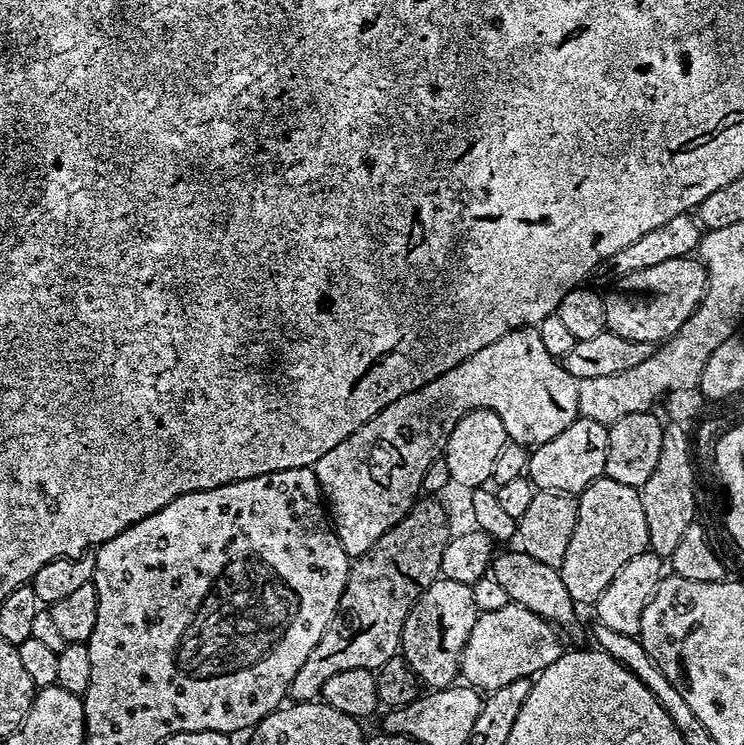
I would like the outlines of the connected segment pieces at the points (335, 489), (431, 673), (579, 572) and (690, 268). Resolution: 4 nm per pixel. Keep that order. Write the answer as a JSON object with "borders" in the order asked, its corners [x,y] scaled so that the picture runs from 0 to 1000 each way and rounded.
{"borders":[[[[711,438],[692,440],[685,448],[669,454],[669,459],[659,459],[659,464],[648,464],[648,470],[642,470],[642,475],[632,475],[632,481],[616,486],[616,491],[610,491],[610,497],[599,497],[599,502],[583,507],[583,513],[573,513],[573,518],[567,518],[551,529],[540,529],[540,534],[524,540],[524,545],[519,545],[508,556],[503,556],[503,561],[497,561],[497,566],[481,572],[481,577],[476,577],[476,583],[470,583],[470,588],[460,588],[460,593],[454,593],[454,599],[449,599],[449,604],[438,604],[438,609],[433,609],[433,615],[427,615],[427,620],[422,624],[422,632],[430,648],[430,659],[438,672],[446,706],[452,711],[452,721],[460,728],[460,738],[465,738],[469,749],[492,744],[492,738],[497,738],[497,733],[503,733],[503,728],[508,722],[513,722],[513,717],[519,711],[530,707],[554,683],[555,677],[566,664],[565,654],[570,650],[570,638],[579,631],[585,617],[587,621],[593,616],[599,593],[605,588],[605,577],[610,577],[610,572],[616,572],[618,562],[632,550],[644,548],[664,550],[675,561],[675,569],[680,572],[680,583],[687,595],[706,599],[733,596],[739,593],[739,588],[750,588],[750,583],[755,583],[755,577],[761,577],[761,572],[766,572],[766,566],[772,566],[780,558],[777,521],[776,510],[758,494],[757,487],[734,471],[734,463],[728,460],[728,454],[723,454],[720,439]]],[[[589,776],[562,803],[540,846],[538,875],[571,925],[605,923],[618,905],[618,879],[641,830],[633,784]]],[[[816,642],[800,644],[793,654],[777,666],[777,695],[772,706],[772,717],[766,722],[766,733],[761,733],[761,744],[755,749],[753,769],[755,783],[766,797],[766,804],[776,813],[800,812],[802,803],[820,787],[825,770],[847,754],[847,749],[862,746],[872,734],[871,713],[868,711],[868,690],[863,685],[860,660],[847,652],[836,652],[836,647],[825,647]]],[[[930,344],[901,346],[884,357],[837,370],[829,387],[829,392],[812,397],[816,444],[882,464],[899,456],[933,421],[952,391],[952,362]]]]}

